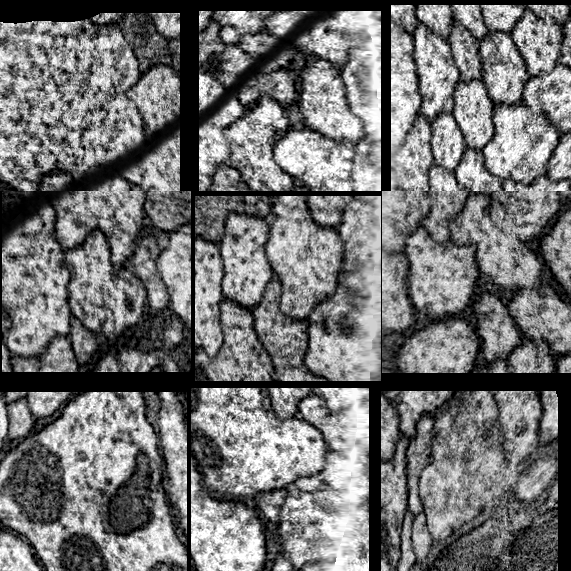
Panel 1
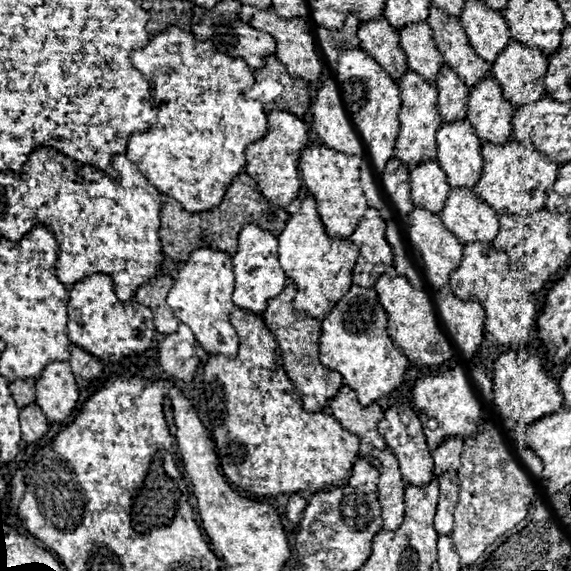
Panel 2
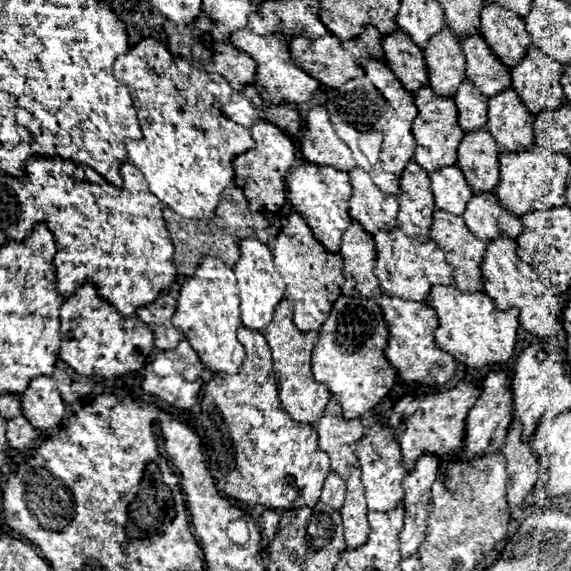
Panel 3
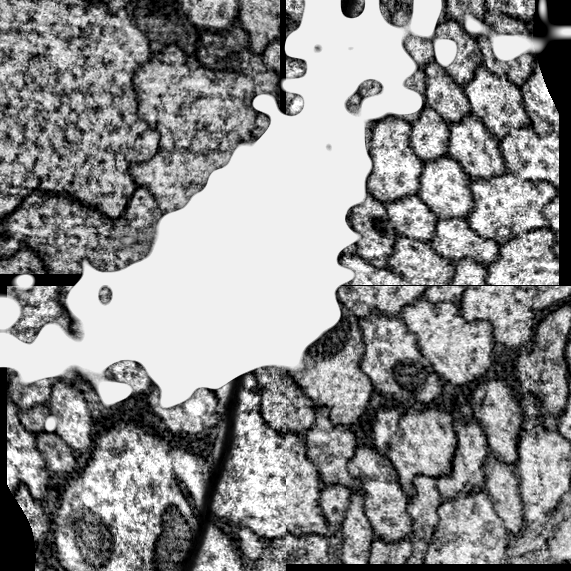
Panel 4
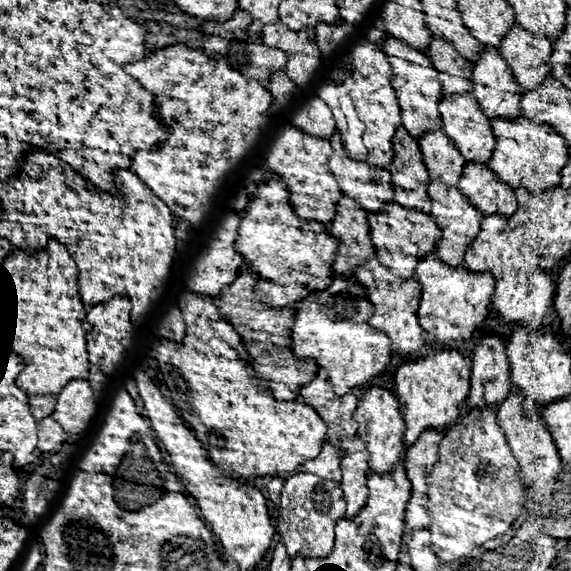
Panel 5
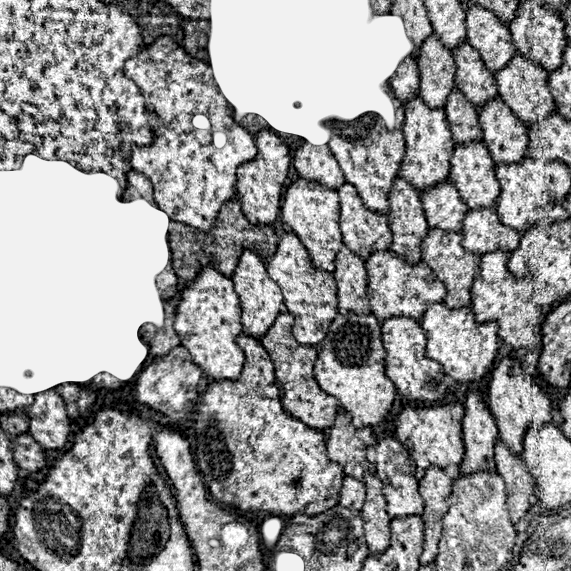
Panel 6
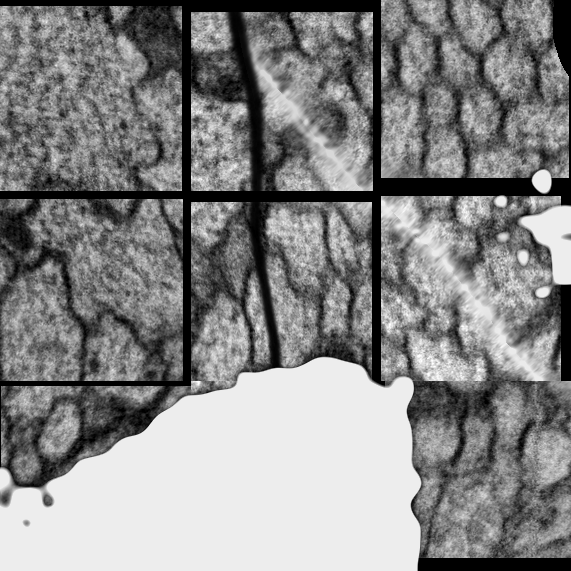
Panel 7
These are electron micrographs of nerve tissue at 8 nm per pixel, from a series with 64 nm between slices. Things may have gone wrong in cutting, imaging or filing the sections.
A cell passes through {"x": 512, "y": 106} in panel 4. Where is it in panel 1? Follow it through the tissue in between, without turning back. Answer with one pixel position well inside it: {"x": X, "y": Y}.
{"x": 539, "y": 40}

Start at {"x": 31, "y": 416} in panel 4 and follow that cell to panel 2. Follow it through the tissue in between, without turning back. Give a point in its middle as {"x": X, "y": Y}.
{"x": 24, "y": 391}

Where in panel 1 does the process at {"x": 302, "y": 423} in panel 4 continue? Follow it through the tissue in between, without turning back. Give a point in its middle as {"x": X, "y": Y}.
{"x": 285, "y": 342}

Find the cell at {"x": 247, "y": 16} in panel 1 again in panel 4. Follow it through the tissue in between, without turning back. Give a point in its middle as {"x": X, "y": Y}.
{"x": 261, "y": 11}

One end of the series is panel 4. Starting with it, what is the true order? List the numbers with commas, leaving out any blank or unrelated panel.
4, 7, 6, 3, 2, 5, 1

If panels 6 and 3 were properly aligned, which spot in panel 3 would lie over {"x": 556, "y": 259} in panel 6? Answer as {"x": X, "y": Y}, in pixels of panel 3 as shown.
{"x": 562, "y": 253}

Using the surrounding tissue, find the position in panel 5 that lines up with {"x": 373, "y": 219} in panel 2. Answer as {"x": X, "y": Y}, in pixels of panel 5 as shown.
{"x": 351, "y": 216}

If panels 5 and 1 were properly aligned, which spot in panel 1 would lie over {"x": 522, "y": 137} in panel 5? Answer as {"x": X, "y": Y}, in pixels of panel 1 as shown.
{"x": 517, "y": 133}

